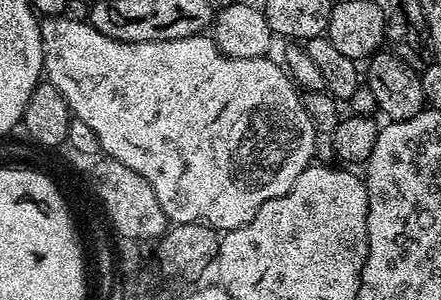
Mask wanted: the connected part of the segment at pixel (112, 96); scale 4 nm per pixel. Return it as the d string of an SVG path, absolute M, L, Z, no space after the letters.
M47 16L41 20L39 27L41 29L42 43L42 63L43 72L47 82L62 94L64 101L69 105L73 118L84 121L96 133L99 138L101 150L107 156L116 161L120 161L124 165L128 165L128 169L132 169L136 173L140 173L140 177L144 177L144 181L148 181L148 185L152 185L152 193L156 193L156 201L160 201L160 209L164 209L167 220L171 224L175 223L206 223L209 227L213 227L219 233L225 233L232 229L240 229L244 225L248 225L252 221L252 217L256 217L256 213L260 209L260 205L264 205L268 201L272 201L276 197L280 197L284 193L288 193L288 189L292 189L292 185L296 181L296 177L300 177L300 173L304 173L304 169L311 166L312 160L315 158L314 153L314 126L306 112L306 105L303 96L300 94L299 88L293 79L281 66L278 67L270 60L270 57L260 59L237 59L236 57L228 57L225 53L214 44L213 38L209 34L189 35L183 39L173 39L172 41L144 41L143 43L125 43L124 41L116 41L112 37L108 37L104 33L100 33L85 18L82 19L66 19L65 16Z

